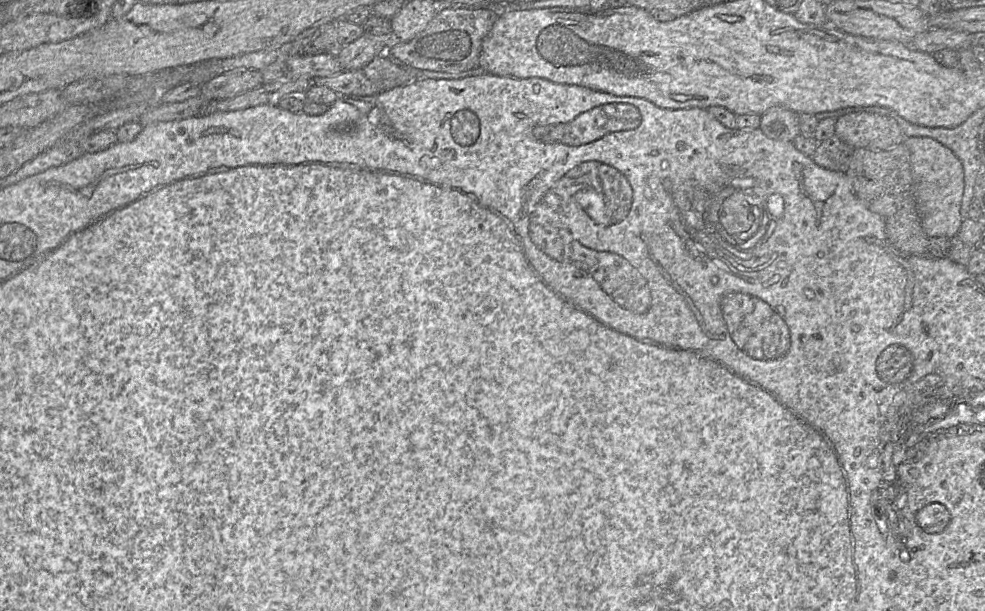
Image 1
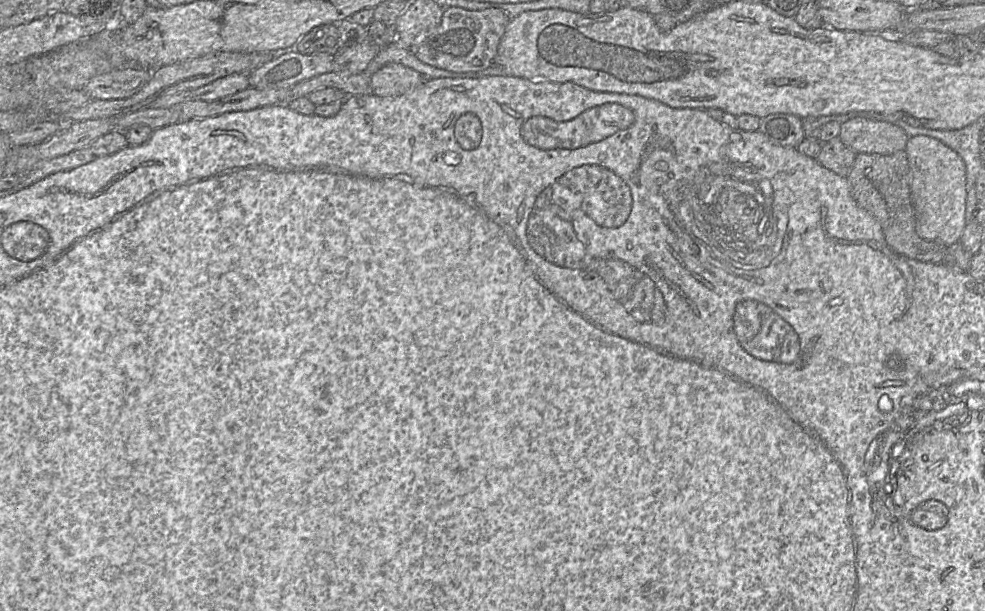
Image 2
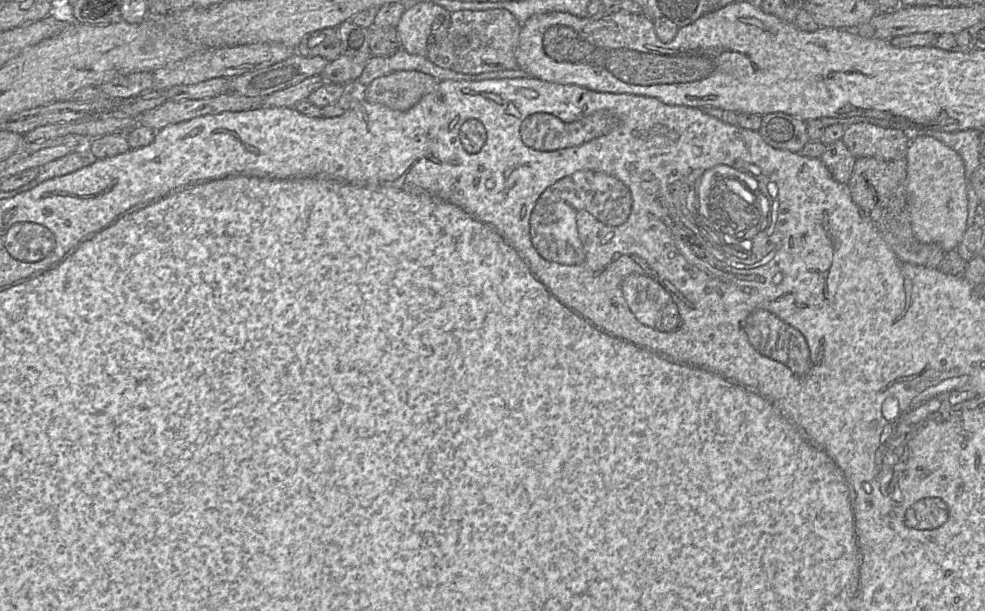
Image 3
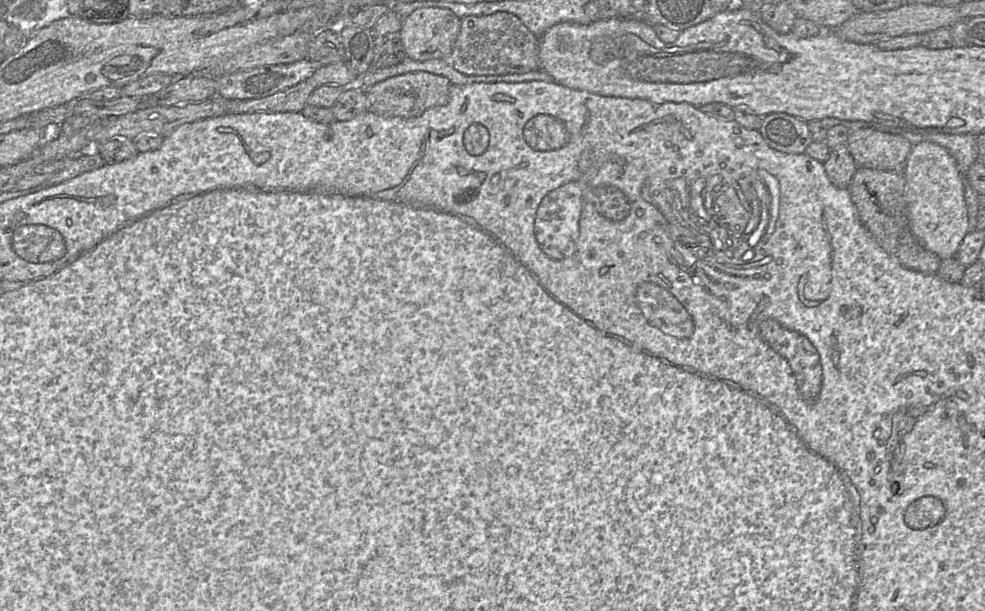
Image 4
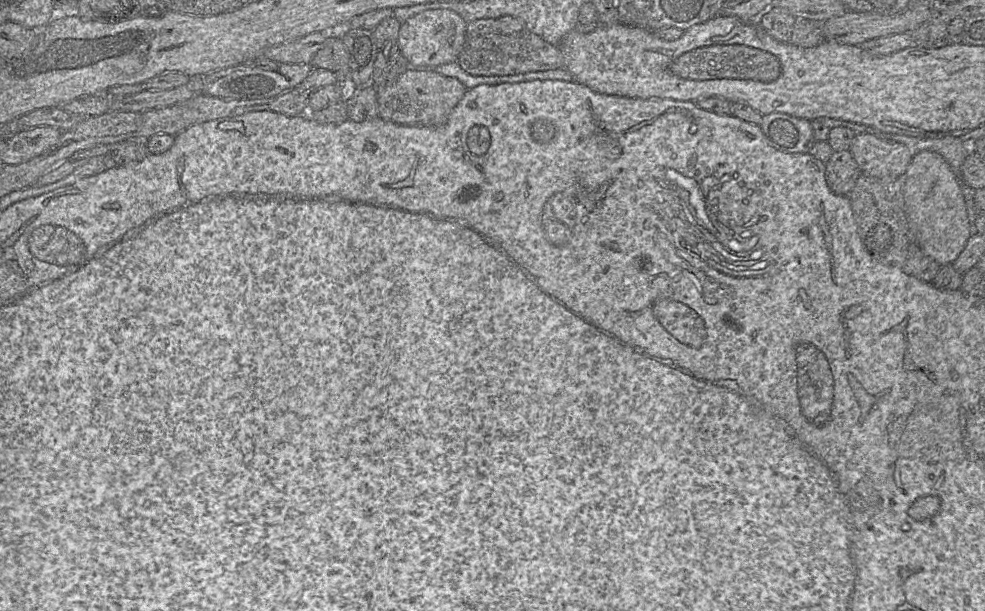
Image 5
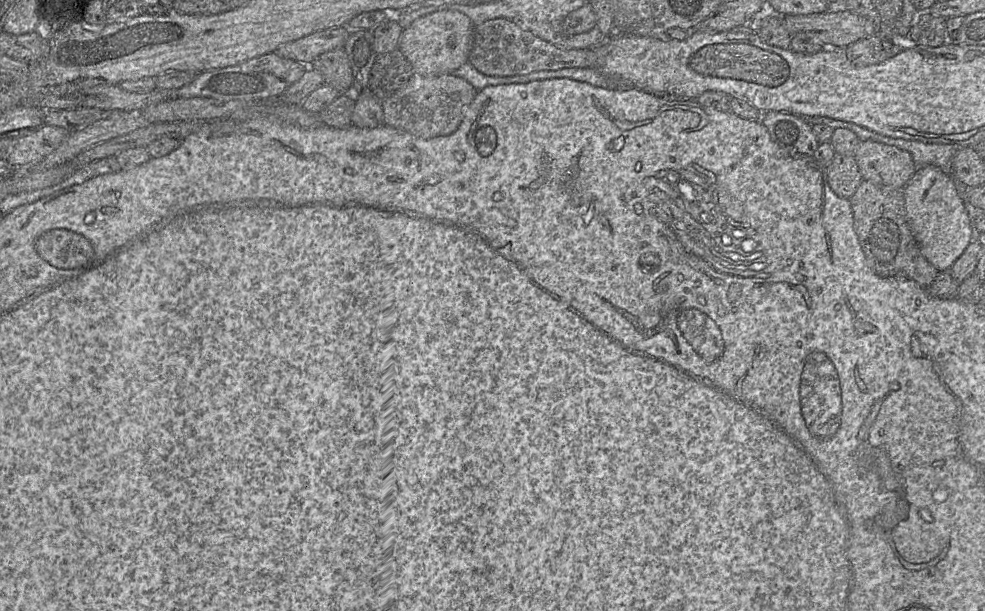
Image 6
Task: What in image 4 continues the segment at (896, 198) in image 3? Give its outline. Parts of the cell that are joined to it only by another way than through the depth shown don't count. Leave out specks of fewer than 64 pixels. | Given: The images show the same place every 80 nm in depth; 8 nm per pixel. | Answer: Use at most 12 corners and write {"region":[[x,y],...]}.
{"region":[[858,167],[848,190],[860,221],[910,270],[940,257],[911,231],[904,169]]}

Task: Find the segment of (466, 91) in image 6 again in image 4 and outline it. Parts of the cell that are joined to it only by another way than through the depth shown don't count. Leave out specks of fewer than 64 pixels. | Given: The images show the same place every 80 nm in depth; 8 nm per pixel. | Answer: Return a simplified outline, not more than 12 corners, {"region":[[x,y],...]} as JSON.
{"region":[[408,72],[365,90],[367,111],[414,118],[449,101],[450,80]]}

